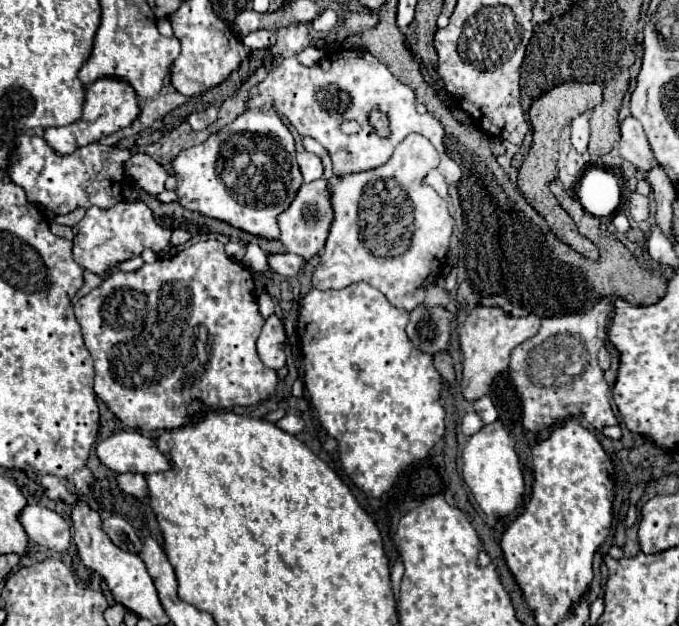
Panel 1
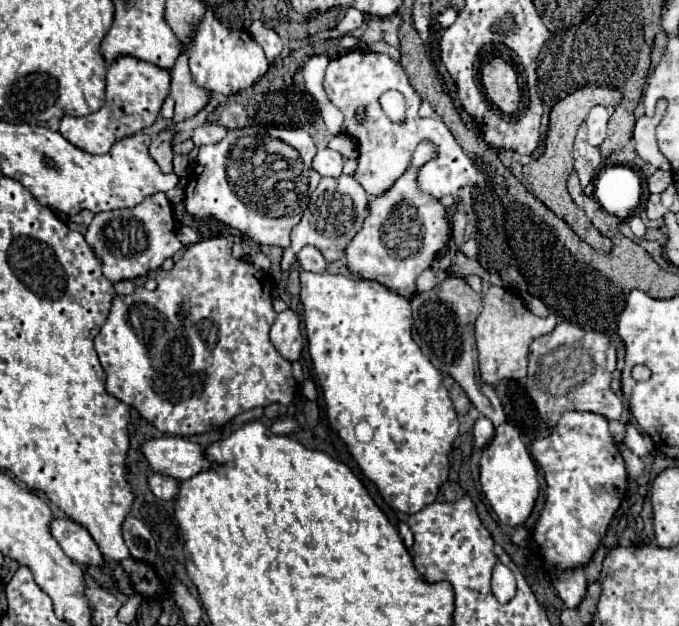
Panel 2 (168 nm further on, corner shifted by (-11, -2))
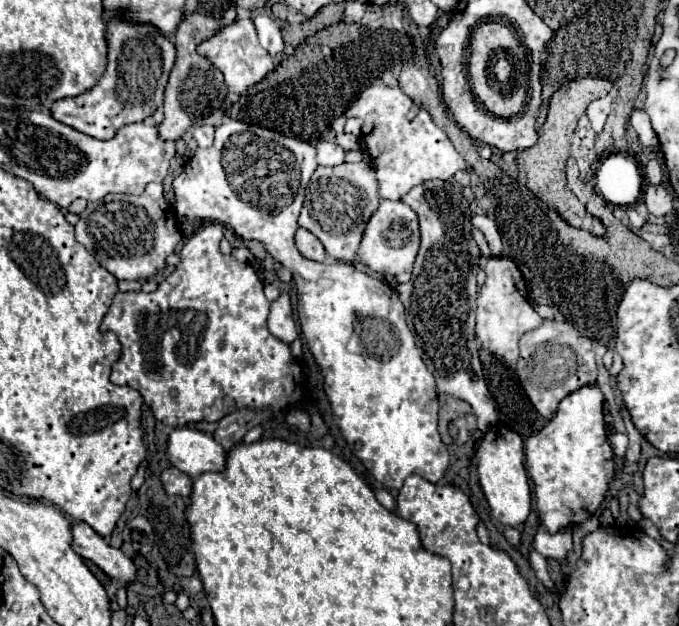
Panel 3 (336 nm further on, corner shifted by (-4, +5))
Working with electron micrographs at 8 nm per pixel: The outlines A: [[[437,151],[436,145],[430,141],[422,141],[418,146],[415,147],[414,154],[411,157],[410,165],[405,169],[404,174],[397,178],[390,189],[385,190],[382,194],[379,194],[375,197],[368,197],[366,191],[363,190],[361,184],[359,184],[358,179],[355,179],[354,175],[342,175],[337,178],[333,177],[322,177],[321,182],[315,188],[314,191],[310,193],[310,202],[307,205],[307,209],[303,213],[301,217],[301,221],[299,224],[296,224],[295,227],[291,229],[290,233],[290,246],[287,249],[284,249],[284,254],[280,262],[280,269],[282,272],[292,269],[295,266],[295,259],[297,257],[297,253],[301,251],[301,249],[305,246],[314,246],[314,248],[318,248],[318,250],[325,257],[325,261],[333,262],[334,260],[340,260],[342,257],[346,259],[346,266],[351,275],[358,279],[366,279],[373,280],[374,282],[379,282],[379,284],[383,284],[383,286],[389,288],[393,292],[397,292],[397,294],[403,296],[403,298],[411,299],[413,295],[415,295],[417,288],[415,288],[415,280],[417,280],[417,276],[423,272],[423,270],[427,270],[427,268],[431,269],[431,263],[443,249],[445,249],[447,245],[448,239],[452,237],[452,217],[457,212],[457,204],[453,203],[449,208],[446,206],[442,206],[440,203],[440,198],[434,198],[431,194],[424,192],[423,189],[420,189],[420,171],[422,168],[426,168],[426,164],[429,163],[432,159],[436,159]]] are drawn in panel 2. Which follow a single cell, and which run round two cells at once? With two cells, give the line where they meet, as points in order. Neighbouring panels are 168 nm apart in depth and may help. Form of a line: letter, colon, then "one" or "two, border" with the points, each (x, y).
A: two, border (370, 197), (368, 214), (358, 232), (346, 244), (344, 256)

